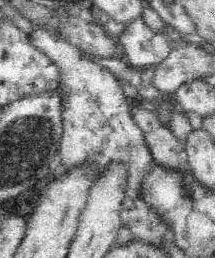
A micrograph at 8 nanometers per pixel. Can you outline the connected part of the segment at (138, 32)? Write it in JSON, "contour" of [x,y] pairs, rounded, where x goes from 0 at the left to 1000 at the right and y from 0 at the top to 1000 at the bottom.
{"contour":[[[656,62],[581,97],[581,116],[540,151],[581,240],[651,283],[684,256],[763,240],[805,190],[805,171],[749,128],[726,128]]]}

